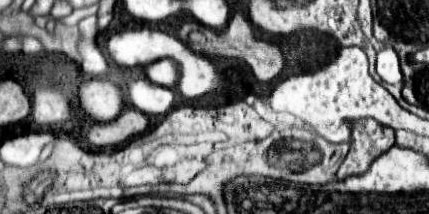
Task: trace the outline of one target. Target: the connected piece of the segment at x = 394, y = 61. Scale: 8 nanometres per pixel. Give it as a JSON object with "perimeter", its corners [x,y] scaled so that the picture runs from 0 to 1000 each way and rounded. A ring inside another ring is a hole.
{"perimeter":[[[900,215],[881,243],[876,262],[876,336],[881,355],[918,402],[937,393],[937,336],[932,336],[932,290],[928,290],[928,252],[918,243],[918,224]]]}

